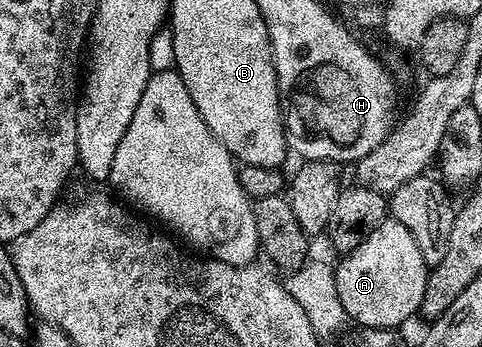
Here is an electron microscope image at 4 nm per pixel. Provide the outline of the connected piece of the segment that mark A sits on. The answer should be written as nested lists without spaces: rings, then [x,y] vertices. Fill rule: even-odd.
[[[386,217],[384,222],[379,223],[371,233],[365,237],[363,244],[359,244],[359,248],[355,248],[349,254],[344,255],[340,259],[341,263],[336,263],[335,273],[337,275],[337,287],[339,288],[339,300],[345,309],[346,319],[357,321],[358,327],[364,328],[370,326],[376,330],[392,330],[394,328],[404,327],[404,322],[408,320],[412,314],[416,315],[421,308],[423,300],[423,288],[427,288],[427,280],[429,279],[430,267],[426,266],[423,255],[419,252],[419,244],[415,244],[415,236],[411,236],[411,232],[407,232],[407,228],[403,228],[403,224],[399,224],[393,217]]]

